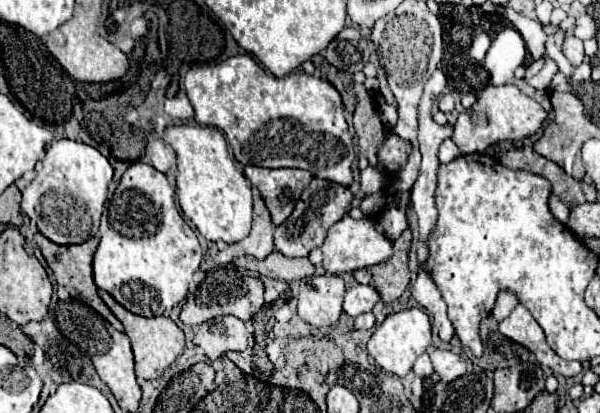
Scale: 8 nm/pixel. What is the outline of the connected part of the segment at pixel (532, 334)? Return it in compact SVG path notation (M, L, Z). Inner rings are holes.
M520 303L504 321L500 321L498 331L504 337L524 345L530 353L536 355L536 359L542 363L542 366L550 367L554 373L562 373L564 377L574 377L581 372L580 362L567 361L558 357L548 345L542 327L536 323L530 311Z

